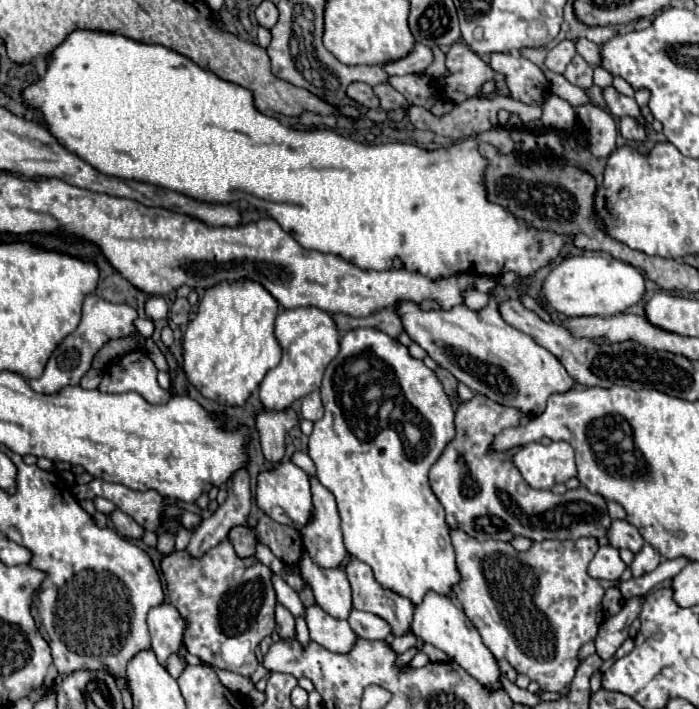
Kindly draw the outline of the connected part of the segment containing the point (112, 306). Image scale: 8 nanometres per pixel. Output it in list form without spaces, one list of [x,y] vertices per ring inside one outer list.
[[[88,295],[86,301],[84,301],[84,309],[82,309],[82,321],[78,325],[78,329],[68,335],[58,347],[56,351],[52,353],[52,357],[48,359],[46,363],[46,369],[42,373],[42,377],[38,379],[30,379],[30,387],[38,393],[56,393],[60,391],[62,387],[66,385],[78,385],[80,379],[84,377],[84,373],[90,369],[92,365],[92,357],[100,351],[100,347],[104,343],[112,339],[120,339],[124,335],[130,335],[130,333],[136,333],[138,337],[138,343],[140,347],[144,347],[144,337],[134,329],[132,321],[138,317],[136,309],[132,309],[130,305],[118,305],[118,303],[110,303],[110,301],[104,301],[96,295]]]

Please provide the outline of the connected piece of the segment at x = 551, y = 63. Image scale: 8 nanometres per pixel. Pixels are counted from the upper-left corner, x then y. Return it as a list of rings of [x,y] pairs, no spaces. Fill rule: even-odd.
[[[570,39],[560,41],[556,47],[552,47],[546,55],[546,67],[554,73],[564,73],[566,65],[572,61],[572,57],[576,55],[576,45]]]

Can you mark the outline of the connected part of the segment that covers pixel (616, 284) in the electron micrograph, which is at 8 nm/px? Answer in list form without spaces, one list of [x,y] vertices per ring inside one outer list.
[[[584,253],[564,259],[548,273],[542,287],[544,301],[564,317],[618,315],[636,305],[644,297],[644,291],[644,277],[636,267],[602,253]]]

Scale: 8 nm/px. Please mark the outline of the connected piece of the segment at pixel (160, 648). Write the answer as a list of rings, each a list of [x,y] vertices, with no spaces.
[[[160,603],[148,613],[148,627],[152,635],[152,649],[162,665],[170,653],[176,653],[182,643],[184,619],[170,603]]]

